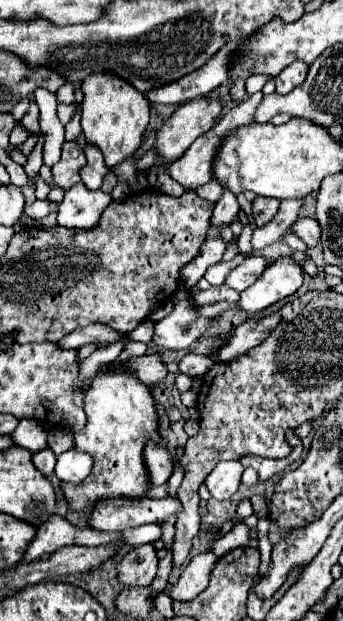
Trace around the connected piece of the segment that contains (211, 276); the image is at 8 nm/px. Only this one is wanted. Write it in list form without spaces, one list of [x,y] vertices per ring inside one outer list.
[[[243,253],[236,255],[233,260],[229,262],[221,261],[219,264],[211,266],[205,272],[204,278],[212,286],[220,286],[225,282],[225,278],[229,275],[229,272],[238,266],[245,258]]]

